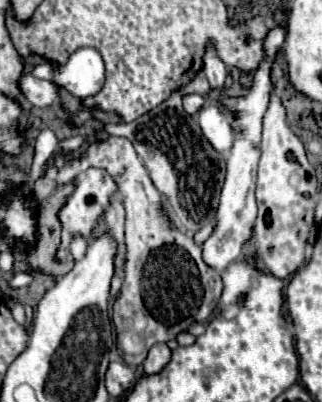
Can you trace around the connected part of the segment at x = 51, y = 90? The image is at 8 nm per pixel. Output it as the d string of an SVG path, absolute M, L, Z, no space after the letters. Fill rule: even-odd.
M25 74L21 78L21 92L37 108L47 108L59 100L59 88L55 82L41 80L31 74Z

